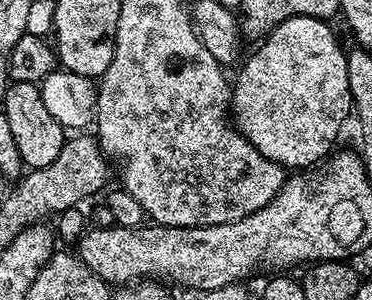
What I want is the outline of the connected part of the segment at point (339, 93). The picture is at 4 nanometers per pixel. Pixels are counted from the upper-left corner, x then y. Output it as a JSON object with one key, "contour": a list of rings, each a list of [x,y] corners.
{"contour":[[[290,16],[273,29],[247,61],[242,61],[243,69],[240,70],[239,77],[234,77],[233,80],[235,127],[265,158],[287,170],[303,170],[299,168],[307,168],[310,164],[317,163],[323,155],[326,157],[336,147],[335,139],[347,116],[349,120],[353,112],[347,52],[339,45],[331,26],[328,21],[312,16]]]}

